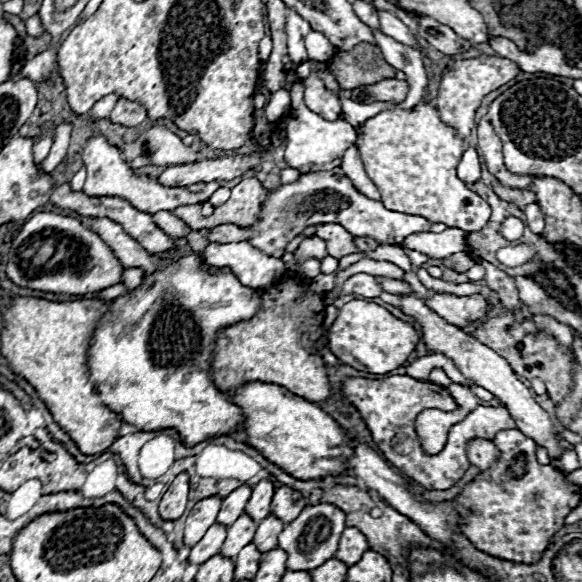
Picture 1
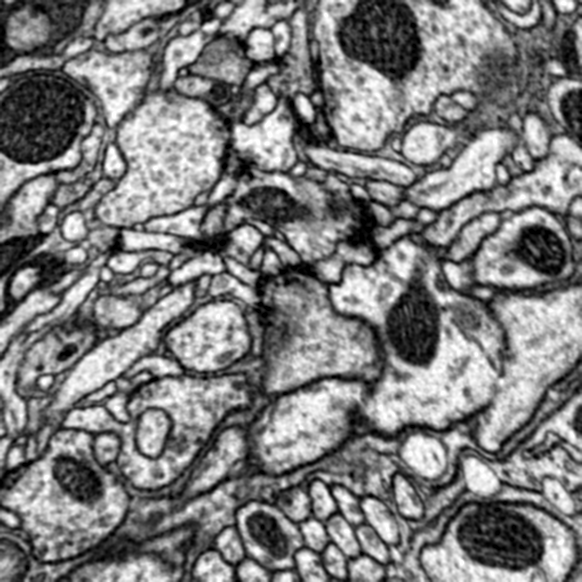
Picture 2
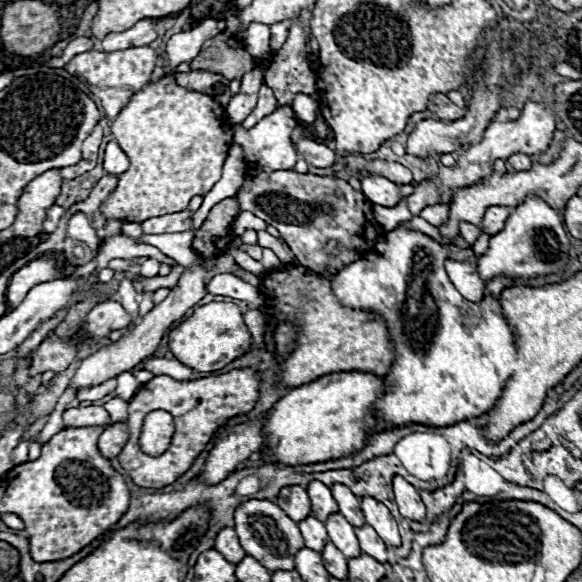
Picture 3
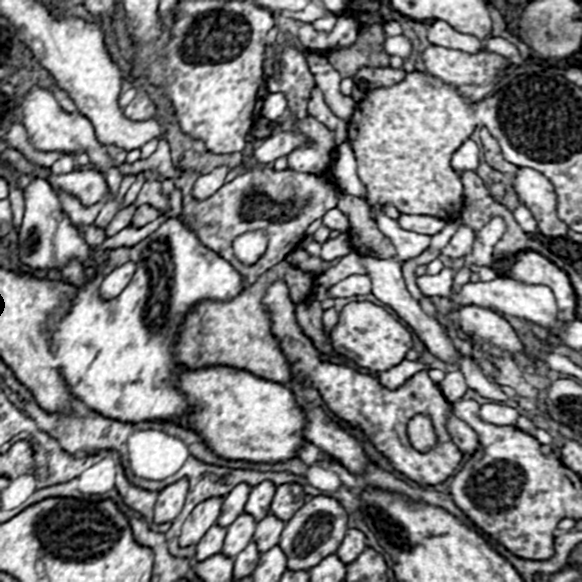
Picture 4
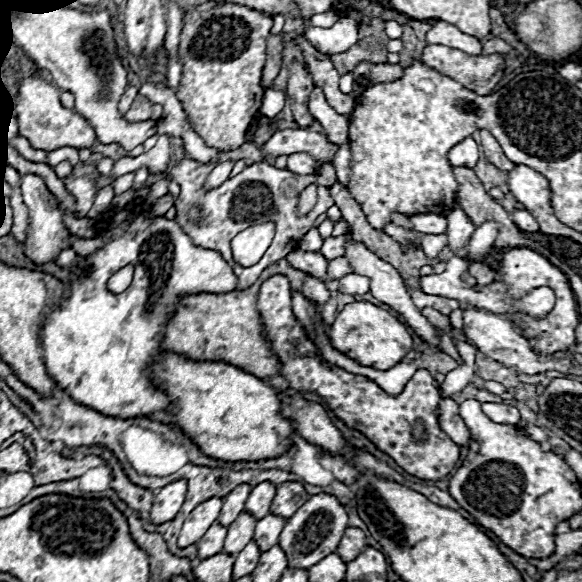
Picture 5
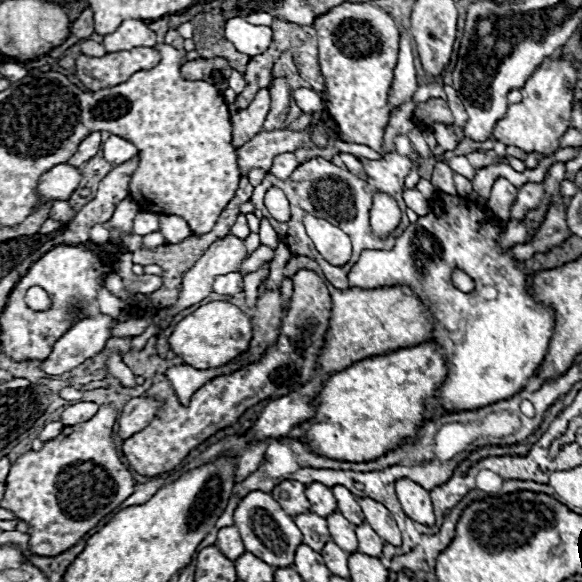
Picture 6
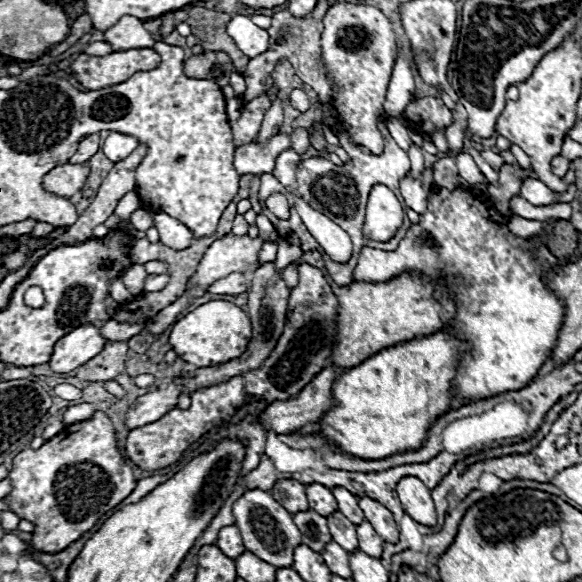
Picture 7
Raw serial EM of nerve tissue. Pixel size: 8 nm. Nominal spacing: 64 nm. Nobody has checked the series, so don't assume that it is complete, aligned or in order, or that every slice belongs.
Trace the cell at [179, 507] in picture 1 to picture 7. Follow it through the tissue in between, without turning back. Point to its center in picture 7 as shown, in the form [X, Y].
[416, 497]

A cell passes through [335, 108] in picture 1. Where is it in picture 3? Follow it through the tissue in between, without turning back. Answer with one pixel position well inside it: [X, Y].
[267, 103]

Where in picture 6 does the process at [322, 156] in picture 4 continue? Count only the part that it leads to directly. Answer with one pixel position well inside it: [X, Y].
[283, 166]

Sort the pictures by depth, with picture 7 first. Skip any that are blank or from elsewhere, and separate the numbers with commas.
7, 6, 5, 4, 3, 2, 1

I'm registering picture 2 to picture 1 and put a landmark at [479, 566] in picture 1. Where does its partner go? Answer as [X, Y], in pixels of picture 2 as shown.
[102, 566]

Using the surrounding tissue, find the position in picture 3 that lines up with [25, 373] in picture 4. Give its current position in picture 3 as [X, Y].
[556, 373]

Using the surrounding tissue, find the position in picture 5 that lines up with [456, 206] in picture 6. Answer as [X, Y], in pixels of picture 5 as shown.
[125, 206]

